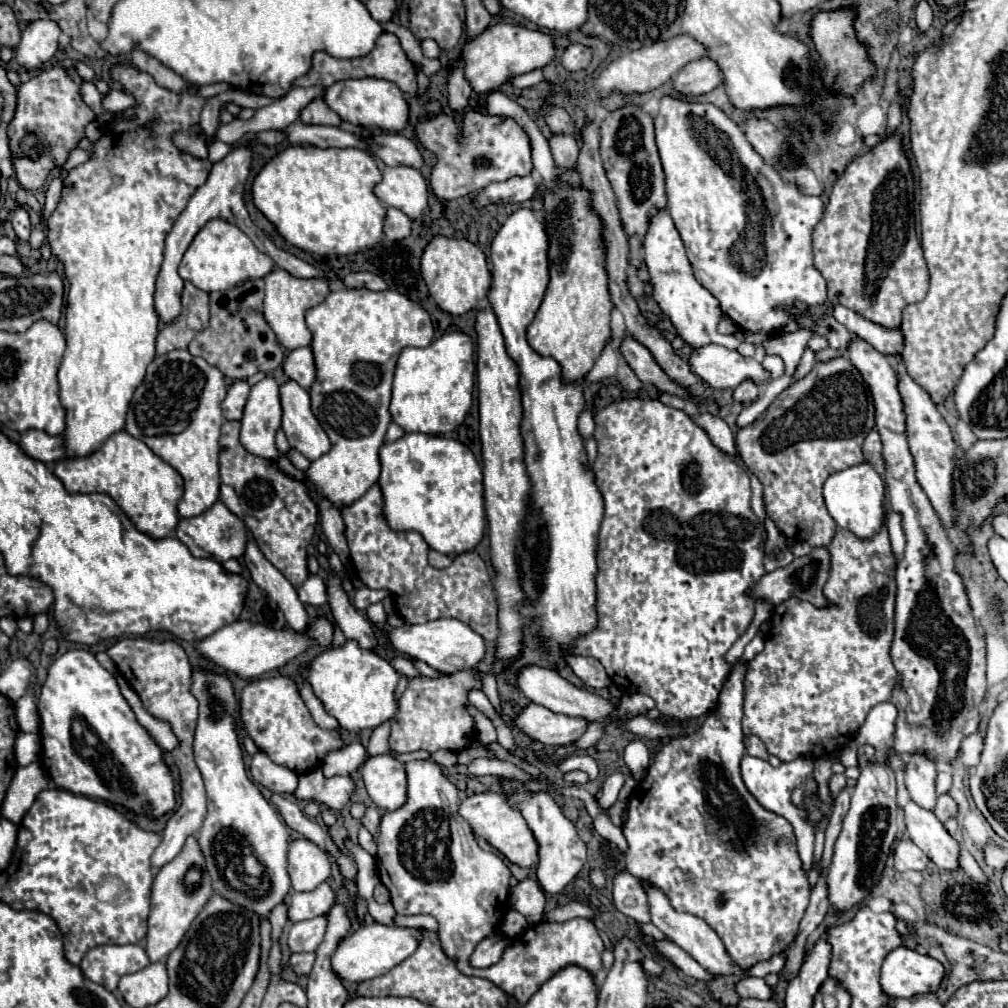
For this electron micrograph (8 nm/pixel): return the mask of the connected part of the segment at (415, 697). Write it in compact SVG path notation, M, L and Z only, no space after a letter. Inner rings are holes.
M476 669L472 671L458 671L454 675L428 679L428 677L414 677L408 681L406 691L398 699L398 713L392 719L392 733L390 733L390 749L396 753L410 753L424 749L434 753L438 749L462 751L470 745L474 737L474 721L464 709L468 697L468 689L480 689L480 681L474 677Z

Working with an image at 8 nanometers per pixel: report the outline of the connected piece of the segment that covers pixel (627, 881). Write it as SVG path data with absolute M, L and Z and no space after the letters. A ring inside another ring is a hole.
M616 871L614 877L614 903L616 909L624 915L632 917L636 923L650 921L650 907L648 907L648 893L638 877L632 873Z

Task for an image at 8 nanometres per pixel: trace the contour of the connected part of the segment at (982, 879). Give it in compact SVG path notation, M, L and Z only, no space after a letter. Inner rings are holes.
M961 851L959 863L960 867L975 883L980 885L987 884L987 876L970 853Z

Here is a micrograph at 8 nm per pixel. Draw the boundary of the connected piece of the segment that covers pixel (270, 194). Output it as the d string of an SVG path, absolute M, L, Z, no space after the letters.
M288 145L254 177L252 197L254 205L294 247L318 255L350 255L382 239L386 207L372 193L378 179L380 165L364 149Z

